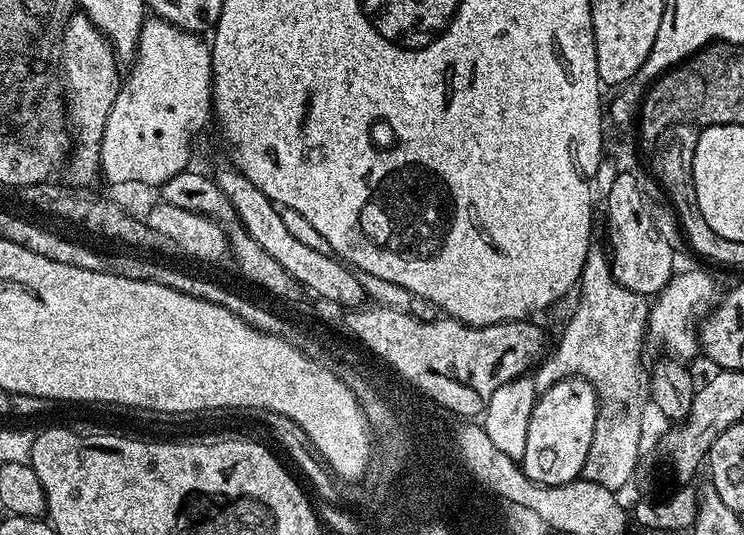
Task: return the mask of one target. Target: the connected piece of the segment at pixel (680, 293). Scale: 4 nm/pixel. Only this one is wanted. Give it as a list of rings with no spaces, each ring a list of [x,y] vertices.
[[[680,272],[651,301],[648,310],[647,339],[660,348],[665,348],[667,355],[688,362],[695,352],[701,351],[698,335],[698,321],[707,316],[718,303],[716,280],[708,272]]]

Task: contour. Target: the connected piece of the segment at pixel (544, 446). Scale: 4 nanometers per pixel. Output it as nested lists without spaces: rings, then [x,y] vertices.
[[[580,376],[558,381],[539,393],[530,414],[530,430],[526,430],[526,450],[522,461],[526,478],[546,486],[562,486],[577,479],[594,438],[597,407],[595,386]]]

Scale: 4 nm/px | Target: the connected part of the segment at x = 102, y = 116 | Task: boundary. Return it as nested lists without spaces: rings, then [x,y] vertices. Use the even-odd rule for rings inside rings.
[[[83,14],[69,15],[67,22],[64,24],[64,30],[60,33],[59,52],[64,72],[68,75],[67,87],[73,88],[76,92],[76,96],[66,96],[66,108],[76,108],[76,116],[66,116],[67,123],[72,127],[73,134],[76,135],[76,145],[73,148],[71,145],[70,155],[66,160],[66,168],[68,164],[68,178],[66,180],[69,185],[73,186],[92,186],[96,176],[98,180],[101,175],[100,147],[102,146],[102,134],[106,130],[106,118],[110,114],[116,96],[122,87],[122,68],[112,52],[111,42],[101,34],[98,26],[94,26],[94,22],[90,22],[90,18]]]

